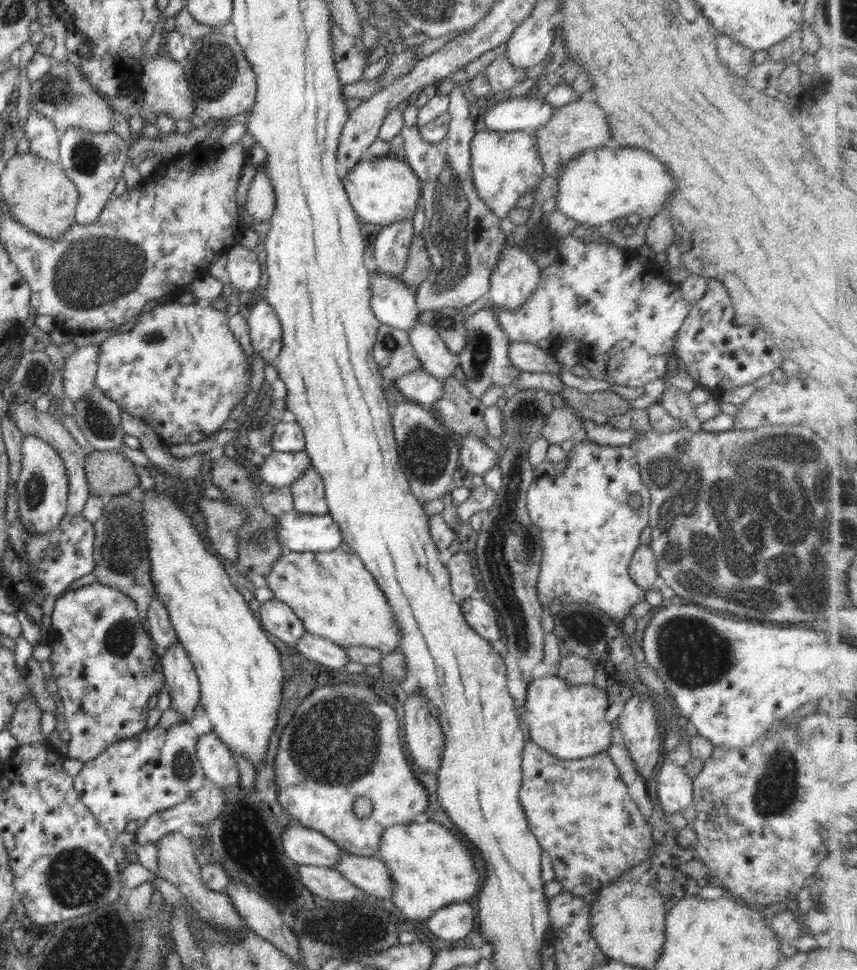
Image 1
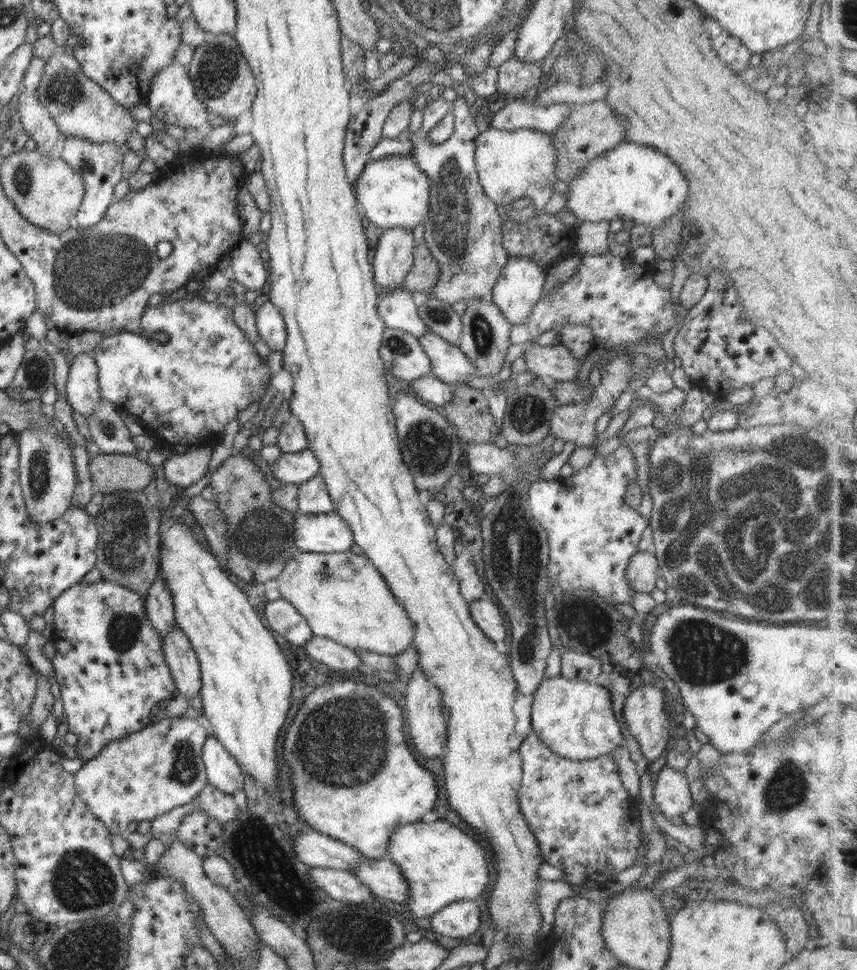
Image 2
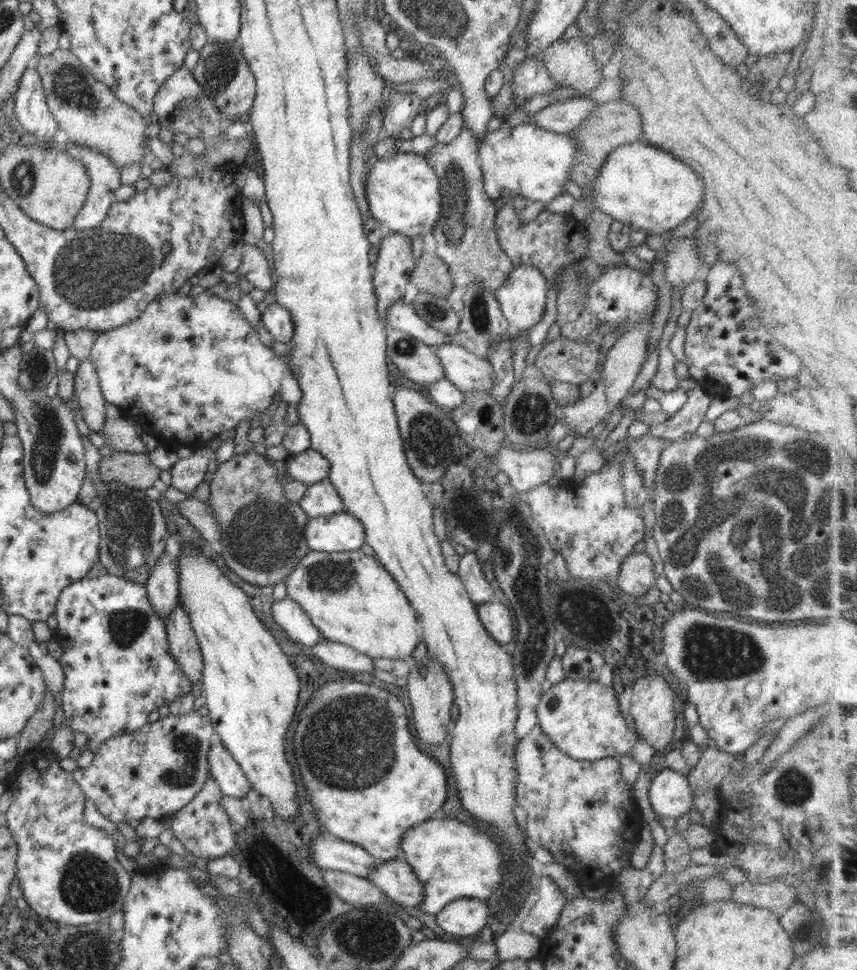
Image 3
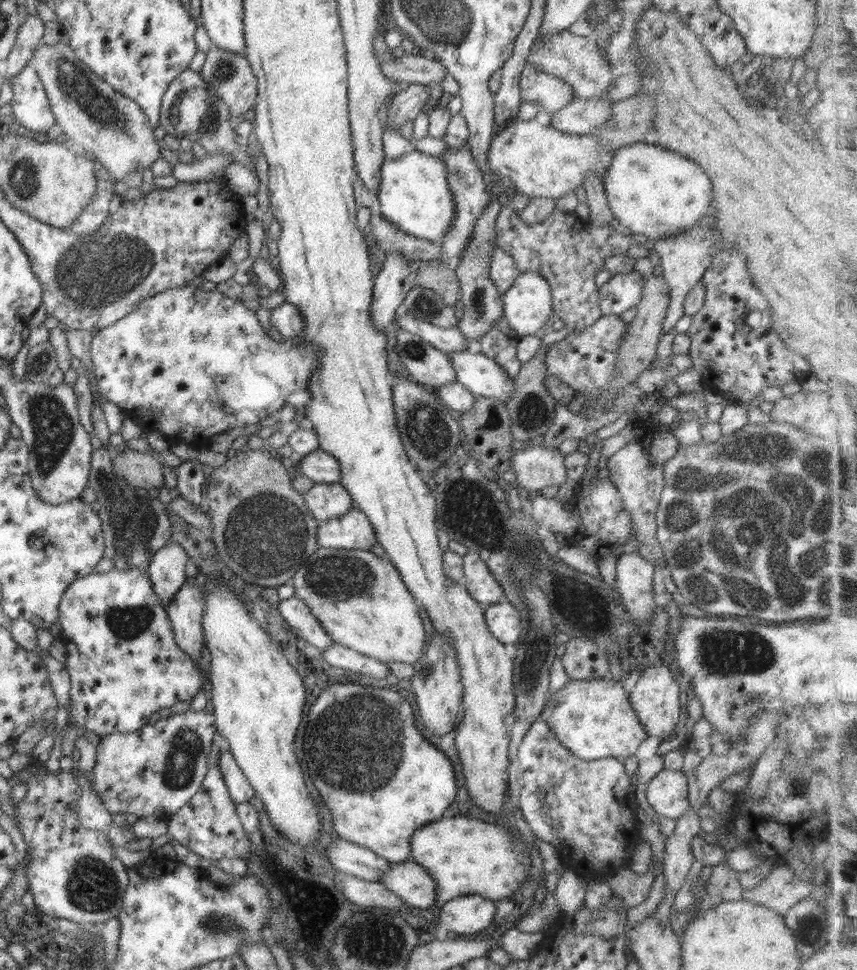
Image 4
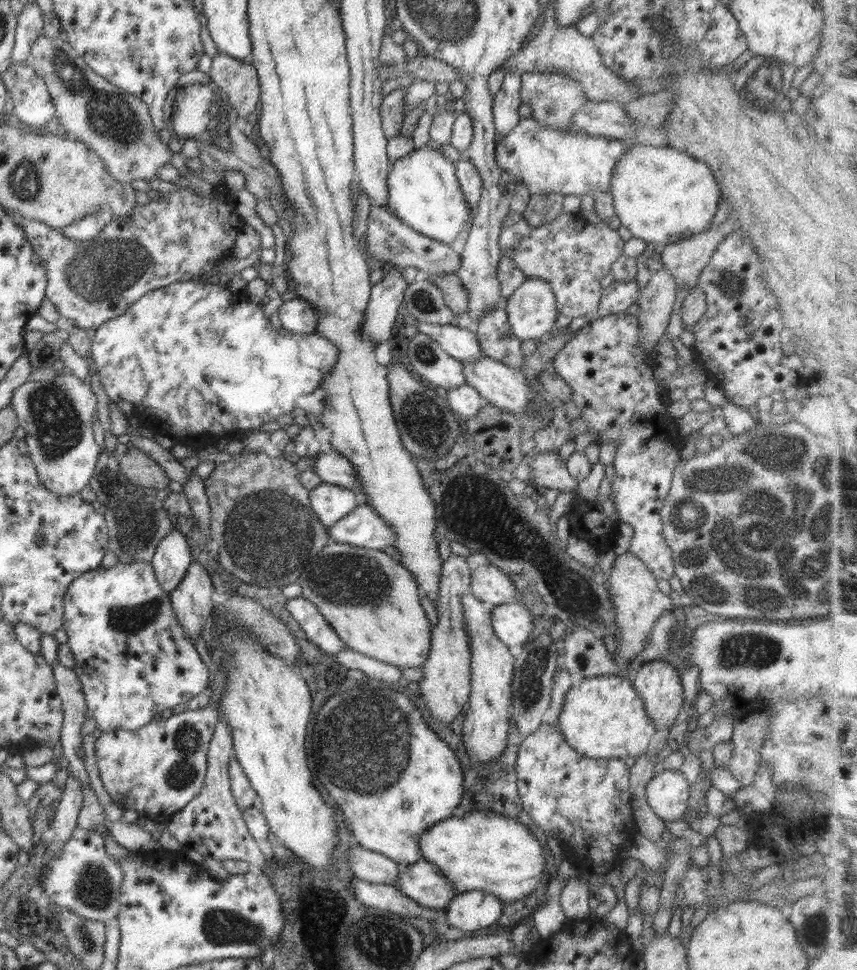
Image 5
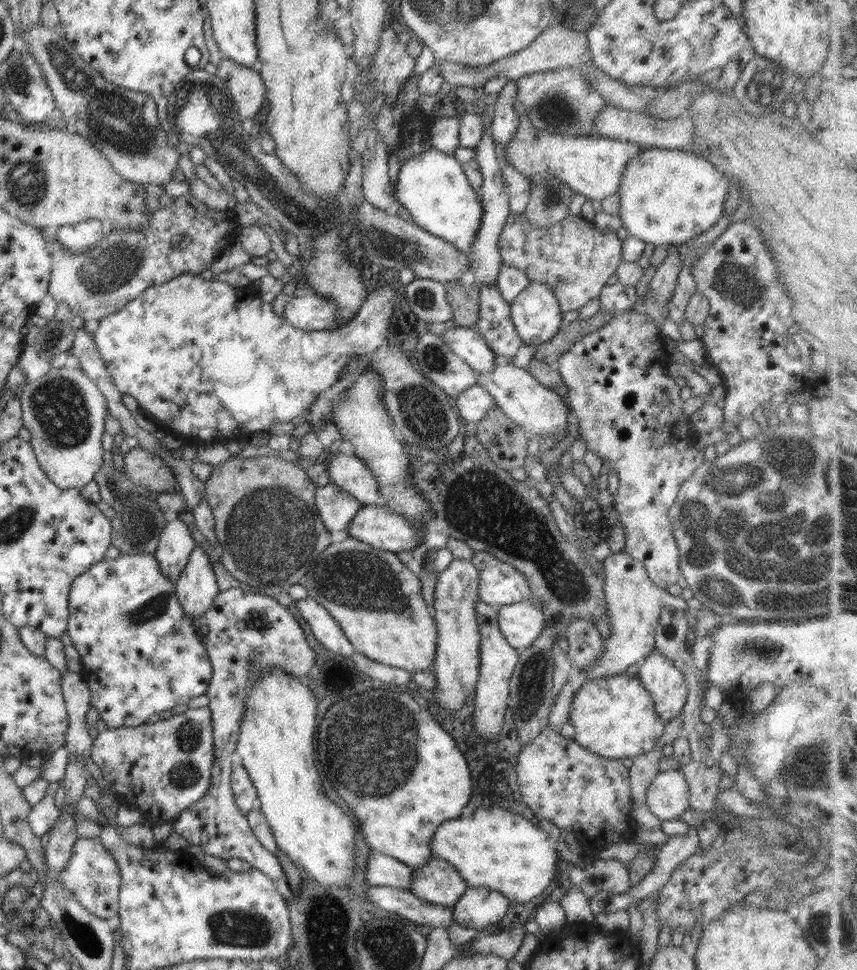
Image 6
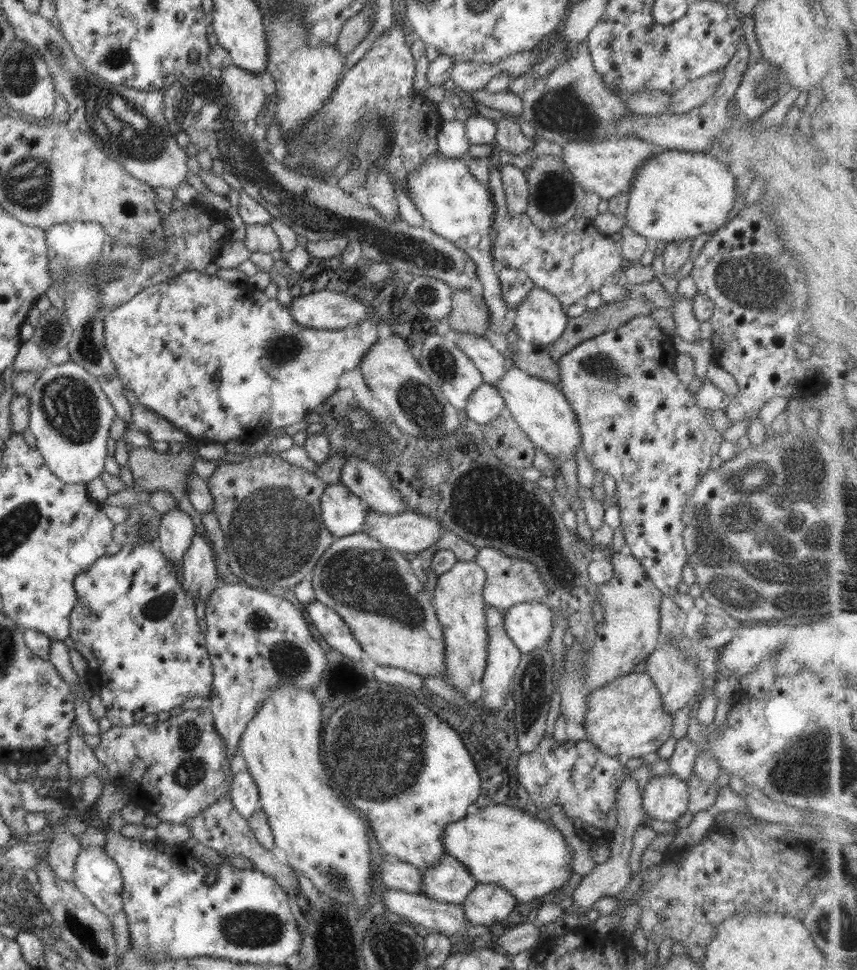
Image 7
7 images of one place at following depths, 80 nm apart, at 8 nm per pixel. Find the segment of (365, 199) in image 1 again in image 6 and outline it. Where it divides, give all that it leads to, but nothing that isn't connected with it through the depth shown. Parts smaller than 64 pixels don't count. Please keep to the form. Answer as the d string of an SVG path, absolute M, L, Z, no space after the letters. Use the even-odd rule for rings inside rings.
M427 148L401 164L397 180L395 197L410 213L409 220L468 255L481 223L483 206L479 192L468 183L463 165L456 157Z

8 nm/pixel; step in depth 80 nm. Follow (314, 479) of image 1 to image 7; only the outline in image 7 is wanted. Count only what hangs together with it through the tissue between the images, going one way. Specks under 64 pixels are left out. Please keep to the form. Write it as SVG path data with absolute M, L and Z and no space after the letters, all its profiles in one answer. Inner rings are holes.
M338 482L328 485L320 497L322 522L335 537L361 532L369 506L346 486Z

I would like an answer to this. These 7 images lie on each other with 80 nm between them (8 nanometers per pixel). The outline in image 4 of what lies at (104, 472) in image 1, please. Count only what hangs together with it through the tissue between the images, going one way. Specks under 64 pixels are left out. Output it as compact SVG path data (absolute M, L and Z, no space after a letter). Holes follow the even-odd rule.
M125 449L112 460L114 474L128 483L150 491L164 486L163 466L148 452Z

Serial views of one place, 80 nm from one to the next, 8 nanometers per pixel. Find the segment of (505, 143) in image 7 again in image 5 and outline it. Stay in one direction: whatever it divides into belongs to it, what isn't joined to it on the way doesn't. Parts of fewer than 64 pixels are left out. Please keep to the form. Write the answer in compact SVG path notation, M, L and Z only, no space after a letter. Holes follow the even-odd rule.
M508 69L503 72L501 88L493 96L494 124L501 136L507 135L521 119L519 106L522 103L520 93L523 89L523 76Z

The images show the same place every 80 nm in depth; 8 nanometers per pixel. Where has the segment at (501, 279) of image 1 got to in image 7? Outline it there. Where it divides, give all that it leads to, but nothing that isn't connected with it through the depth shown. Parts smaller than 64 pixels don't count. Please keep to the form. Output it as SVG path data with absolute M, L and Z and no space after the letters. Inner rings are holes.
M535 286L516 307L514 330L522 340L541 347L560 338L568 319L560 301L546 289Z

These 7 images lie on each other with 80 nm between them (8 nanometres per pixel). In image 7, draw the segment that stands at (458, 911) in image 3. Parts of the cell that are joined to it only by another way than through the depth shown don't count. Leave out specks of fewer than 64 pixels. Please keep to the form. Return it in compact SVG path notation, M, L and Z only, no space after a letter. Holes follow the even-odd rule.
M478 883L464 900L462 909L472 925L492 926L501 922L518 904L514 895L492 883Z

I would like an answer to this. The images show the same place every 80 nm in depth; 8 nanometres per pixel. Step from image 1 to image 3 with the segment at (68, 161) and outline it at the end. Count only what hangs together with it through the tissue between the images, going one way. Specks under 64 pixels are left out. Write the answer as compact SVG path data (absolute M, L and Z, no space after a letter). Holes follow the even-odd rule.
M72 147L65 152L73 160L84 164L91 182L85 203L75 216L72 228L88 230L99 227L115 202L114 193L122 185L119 168L105 154L88 147Z

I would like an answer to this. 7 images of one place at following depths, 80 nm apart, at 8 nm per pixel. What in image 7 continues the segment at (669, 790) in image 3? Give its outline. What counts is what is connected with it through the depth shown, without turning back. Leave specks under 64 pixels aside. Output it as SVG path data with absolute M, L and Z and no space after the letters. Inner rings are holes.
M672 773L650 779L642 795L644 810L656 820L675 823L689 807L687 782Z

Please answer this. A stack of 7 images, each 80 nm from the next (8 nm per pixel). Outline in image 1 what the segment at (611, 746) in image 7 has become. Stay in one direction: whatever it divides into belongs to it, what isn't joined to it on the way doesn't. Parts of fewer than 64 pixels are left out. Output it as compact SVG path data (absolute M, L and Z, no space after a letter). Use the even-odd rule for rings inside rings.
M555 675L534 679L527 684L523 716L526 737L556 758L576 760L601 753L611 743L612 726L603 720L608 706L605 689L599 683L568 684Z

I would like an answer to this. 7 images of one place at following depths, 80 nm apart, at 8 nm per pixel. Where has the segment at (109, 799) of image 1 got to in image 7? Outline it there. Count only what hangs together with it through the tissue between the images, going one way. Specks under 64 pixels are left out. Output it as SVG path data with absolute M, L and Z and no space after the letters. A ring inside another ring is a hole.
M208 705L198 709L184 709L177 716L163 722L149 719L130 726L112 726L101 732L100 742L93 748L96 758L109 772L109 781L128 794L130 800L141 805L146 813L155 814L161 821L187 824L205 807L229 794L233 775L230 758L223 738L216 732Z

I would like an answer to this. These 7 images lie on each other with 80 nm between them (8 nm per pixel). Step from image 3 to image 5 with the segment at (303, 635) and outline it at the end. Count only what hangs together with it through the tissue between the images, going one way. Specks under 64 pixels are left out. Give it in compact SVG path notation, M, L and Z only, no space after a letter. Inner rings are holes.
M303 597L288 599L286 610L322 653L333 655L338 651L348 649L335 630L326 622L323 614L308 599Z

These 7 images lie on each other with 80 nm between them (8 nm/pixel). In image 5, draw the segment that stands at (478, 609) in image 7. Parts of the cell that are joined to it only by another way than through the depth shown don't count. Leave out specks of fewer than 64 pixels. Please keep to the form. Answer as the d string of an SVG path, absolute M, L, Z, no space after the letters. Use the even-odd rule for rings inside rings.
M453 553L441 564L441 575L439 582L439 606L438 606L438 623L431 630L431 645L427 661L422 666L423 677L419 683L421 696L424 699L426 708L434 720L442 724L452 724L456 716L462 712L462 706L468 702L471 693L471 674L472 662L470 658L469 634L465 630L465 620L461 598L471 592L471 570L463 556L454 555Z

